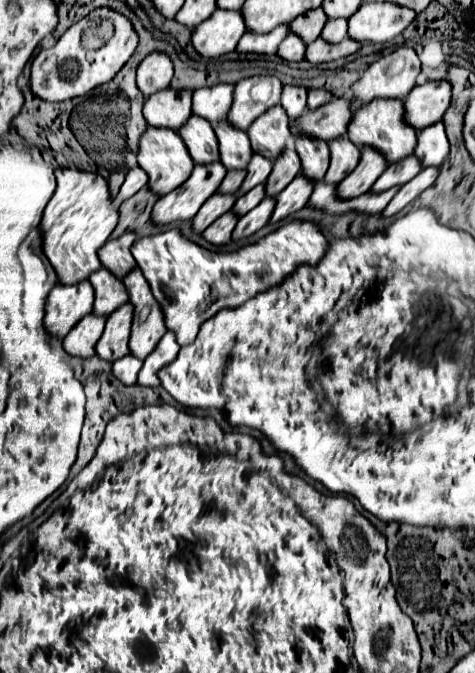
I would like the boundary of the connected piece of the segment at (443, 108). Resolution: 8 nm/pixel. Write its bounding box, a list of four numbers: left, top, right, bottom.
[405,80,453,130]

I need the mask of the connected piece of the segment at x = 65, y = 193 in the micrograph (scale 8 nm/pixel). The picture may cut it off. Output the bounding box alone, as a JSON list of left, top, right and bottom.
[41,168,119,284]

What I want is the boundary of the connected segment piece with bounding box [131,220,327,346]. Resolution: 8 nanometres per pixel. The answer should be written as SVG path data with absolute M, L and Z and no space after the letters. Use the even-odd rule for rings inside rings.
M291 220L259 242L233 252L207 250L185 238L177 228L139 238L131 248L155 300L161 304L167 328L175 332L181 346L191 344L199 324L211 318L219 308L241 306L257 292L267 290L271 284L279 284L283 276L291 274L299 264L317 264L325 250L327 238L321 226L311 220Z

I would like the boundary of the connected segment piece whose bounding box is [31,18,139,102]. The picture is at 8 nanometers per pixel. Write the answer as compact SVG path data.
M113 18L113 22L115 22L113 38L99 50L85 50L81 46L81 32L83 32L83 26L87 24L85 20L81 20L79 24L73 24L57 40L53 48L41 50L31 64L33 94L49 102L59 102L59 100L83 96L89 90L109 82L125 66L125 62L131 58L131 54L137 50L137 44L139 44L139 34L129 18Z

